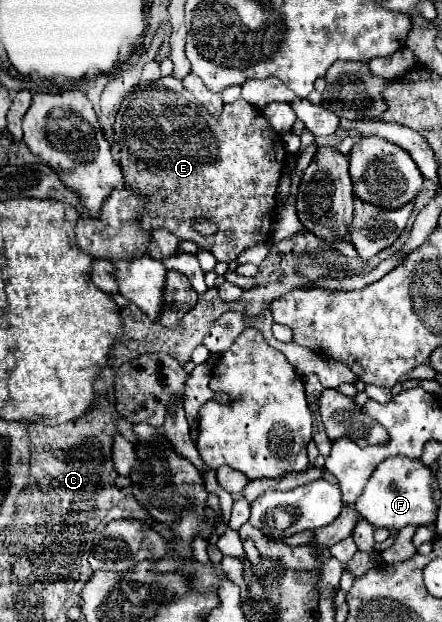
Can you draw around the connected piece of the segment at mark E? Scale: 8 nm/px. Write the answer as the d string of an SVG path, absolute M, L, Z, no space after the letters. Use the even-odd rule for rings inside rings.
M167 76L161 78L161 84L137 86L125 96L115 116L113 130L113 140L119 144L119 164L127 186L149 196L147 210L151 214L143 216L143 228L165 228L179 240L191 240L199 248L209 250L217 262L227 264L233 262L243 250L269 240L277 208L275 188L279 184L287 152L283 148L281 134L275 132L273 136L273 128L255 106L239 98L233 104L224 104L223 114L215 118L205 106L193 102L191 92L179 78ZM201 220L211 220L217 224L217 232L211 236L197 232L193 226Z

